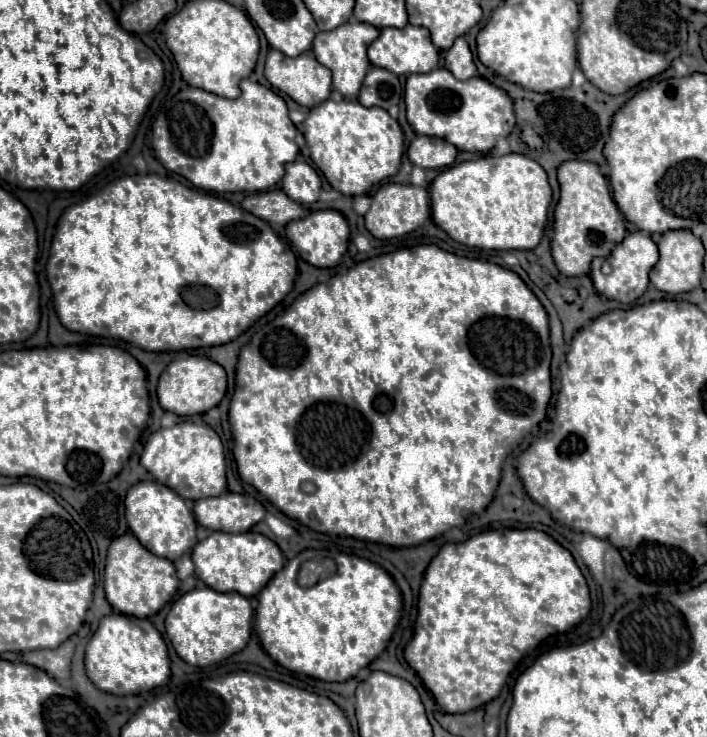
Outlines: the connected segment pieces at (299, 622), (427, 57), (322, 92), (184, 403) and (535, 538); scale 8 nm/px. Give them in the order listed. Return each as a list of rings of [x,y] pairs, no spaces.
[[[343,552],[335,554],[333,560],[337,566],[335,574],[309,588],[297,584],[297,574],[303,560],[299,556],[289,560],[283,570],[279,570],[271,578],[271,582],[257,594],[259,606],[255,610],[253,626],[265,652],[283,668],[325,682],[345,682],[359,670],[367,668],[385,650],[401,618],[401,592],[393,578],[381,566],[369,560]]]
[[[407,24],[405,28],[383,28],[379,38],[369,46],[369,60],[373,66],[385,68],[393,74],[431,72],[439,64],[439,50],[433,46],[427,28]]]
[[[271,50],[267,56],[267,64],[265,64],[265,78],[279,88],[281,92],[289,94],[297,104],[313,108],[319,106],[321,102],[325,102],[331,96],[331,70],[327,70],[323,64],[317,62],[317,58],[313,56],[313,52],[303,52],[301,56],[289,58],[279,50]]]
[[[187,356],[187,358],[173,360],[163,370],[163,374],[159,378],[159,386],[157,386],[157,396],[159,396],[161,406],[179,416],[203,414],[203,412],[215,408],[223,400],[225,392],[227,392],[225,368],[205,356]]]
[[[506,528],[506,529],[487,529],[474,535],[473,538],[459,542],[459,544],[445,544],[439,554],[431,560],[423,584],[421,584],[421,594],[419,594],[419,616],[415,624],[415,636],[405,648],[405,660],[409,666],[419,674],[423,684],[433,692],[439,708],[447,714],[459,714],[459,712],[469,712],[475,708],[481,708],[489,700],[497,698],[505,680],[509,674],[515,670],[515,666],[523,660],[523,656],[531,650],[535,650],[543,640],[547,640],[553,634],[565,634],[571,632],[575,626],[579,626],[591,612],[591,598],[589,598],[589,586],[585,576],[581,574],[579,566],[575,564],[571,552],[563,548],[559,542],[555,542],[549,534],[535,530],[535,528]]]

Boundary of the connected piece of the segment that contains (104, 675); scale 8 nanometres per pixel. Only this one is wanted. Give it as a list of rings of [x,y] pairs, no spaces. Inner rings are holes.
[[[121,612],[103,616],[97,632],[85,648],[85,668],[89,680],[105,692],[115,696],[141,694],[165,686],[171,676],[167,644],[159,630],[143,618],[133,618]]]

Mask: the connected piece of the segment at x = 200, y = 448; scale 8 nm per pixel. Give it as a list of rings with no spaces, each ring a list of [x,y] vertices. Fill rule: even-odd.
[[[179,422],[173,428],[157,430],[143,446],[141,464],[155,476],[157,482],[173,488],[187,500],[219,496],[227,490],[225,450],[219,434],[207,424]]]

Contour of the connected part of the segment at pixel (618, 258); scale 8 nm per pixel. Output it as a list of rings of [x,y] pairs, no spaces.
[[[629,232],[619,246],[611,252],[609,258],[595,258],[591,266],[591,278],[595,284],[595,290],[599,294],[605,294],[611,300],[631,304],[635,302],[649,286],[649,270],[659,260],[657,244],[651,240],[649,234],[643,232]]]

